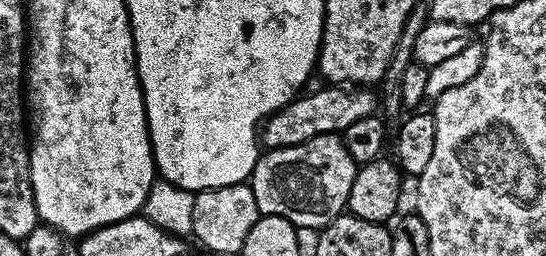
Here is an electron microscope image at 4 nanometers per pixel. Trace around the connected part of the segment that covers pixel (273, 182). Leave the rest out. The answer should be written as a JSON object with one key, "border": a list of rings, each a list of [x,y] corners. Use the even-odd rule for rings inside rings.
{"border":[[[321,134],[292,148],[266,150],[259,157],[258,163],[254,165],[248,185],[256,196],[259,215],[271,214],[283,217],[284,220],[290,221],[293,226],[303,231],[306,229],[318,232],[347,209],[348,192],[352,192],[352,180],[357,171],[358,166],[352,160],[352,156],[348,156],[348,148],[344,148],[341,137],[336,134]]]}

